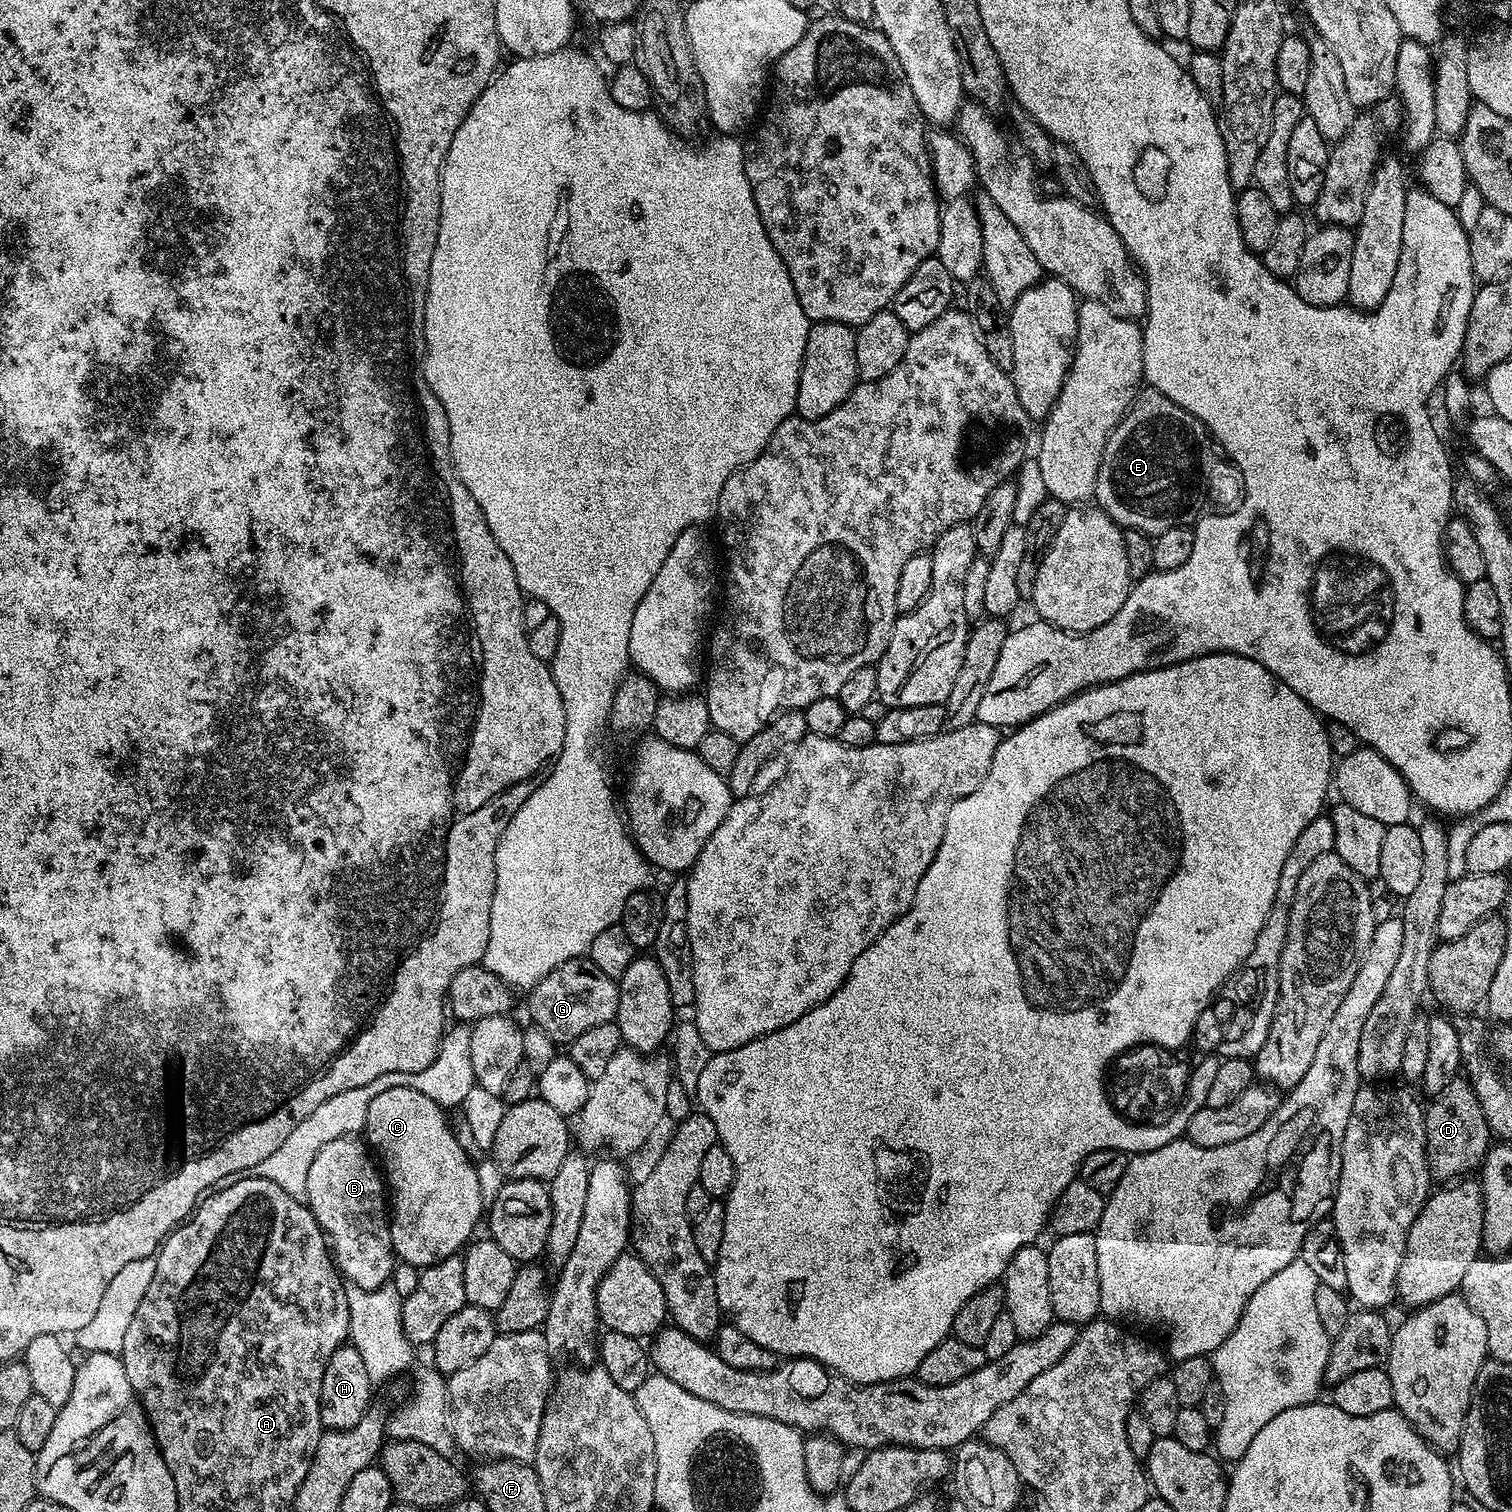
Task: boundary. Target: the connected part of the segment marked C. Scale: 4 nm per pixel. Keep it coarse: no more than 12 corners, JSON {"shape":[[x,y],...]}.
{"shape":[[415,1086],[367,1101],[392,1251],[426,1269],[473,1239],[473,1157]]}

